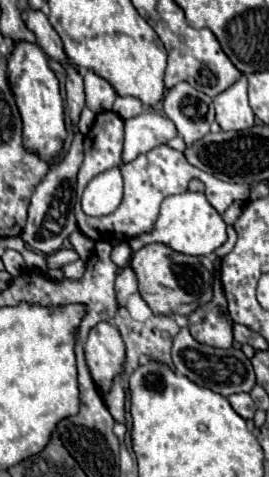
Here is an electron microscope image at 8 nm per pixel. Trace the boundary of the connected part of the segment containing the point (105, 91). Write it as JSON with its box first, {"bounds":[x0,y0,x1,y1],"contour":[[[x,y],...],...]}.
{"bounds":[83,70,117,114],"contour":[[[85,70],[83,74],[85,74],[85,104],[87,104],[87,108],[93,114],[111,110],[113,100],[117,98],[111,84],[91,70]]]}

